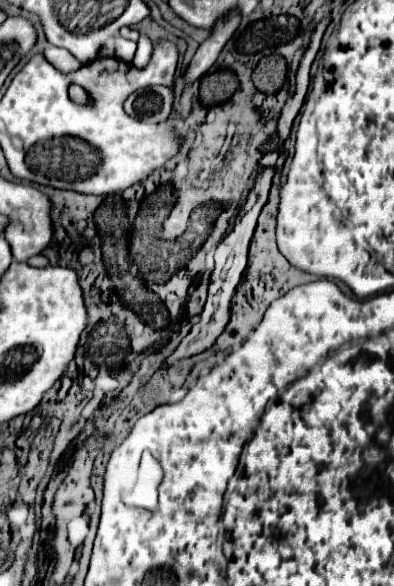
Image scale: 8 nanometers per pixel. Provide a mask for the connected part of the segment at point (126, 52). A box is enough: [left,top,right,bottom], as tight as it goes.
[115,36,137,64]

